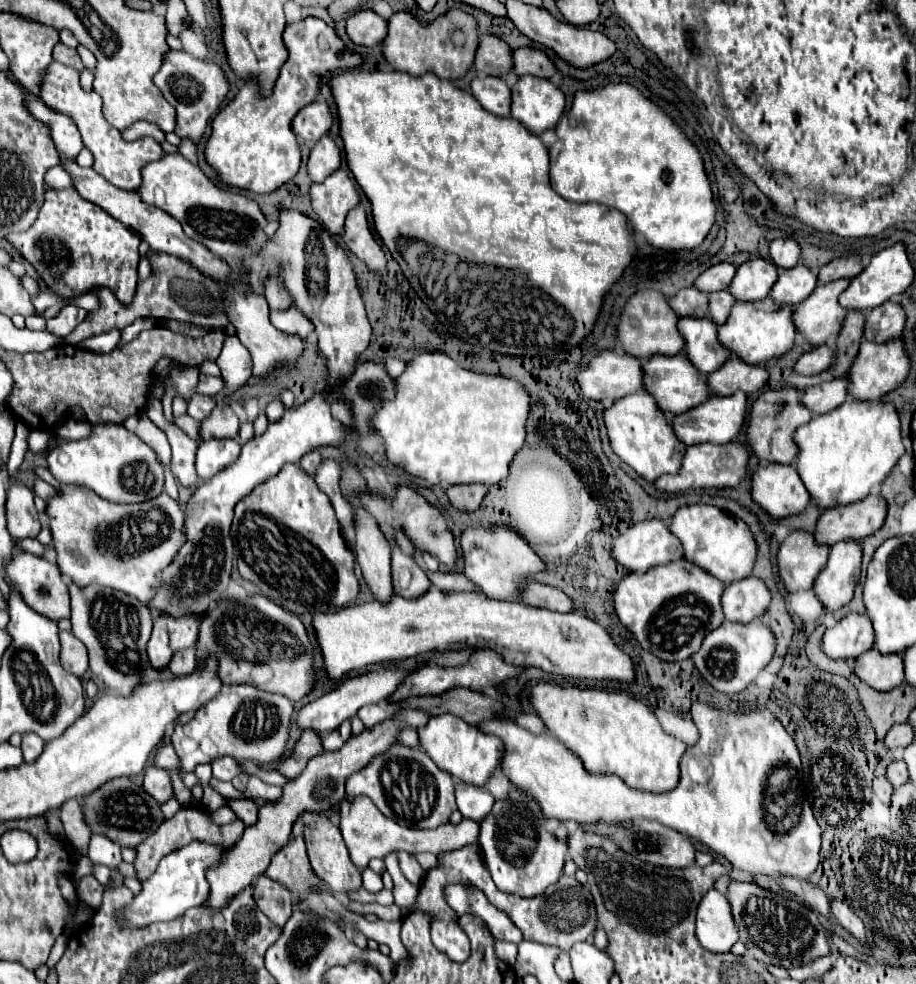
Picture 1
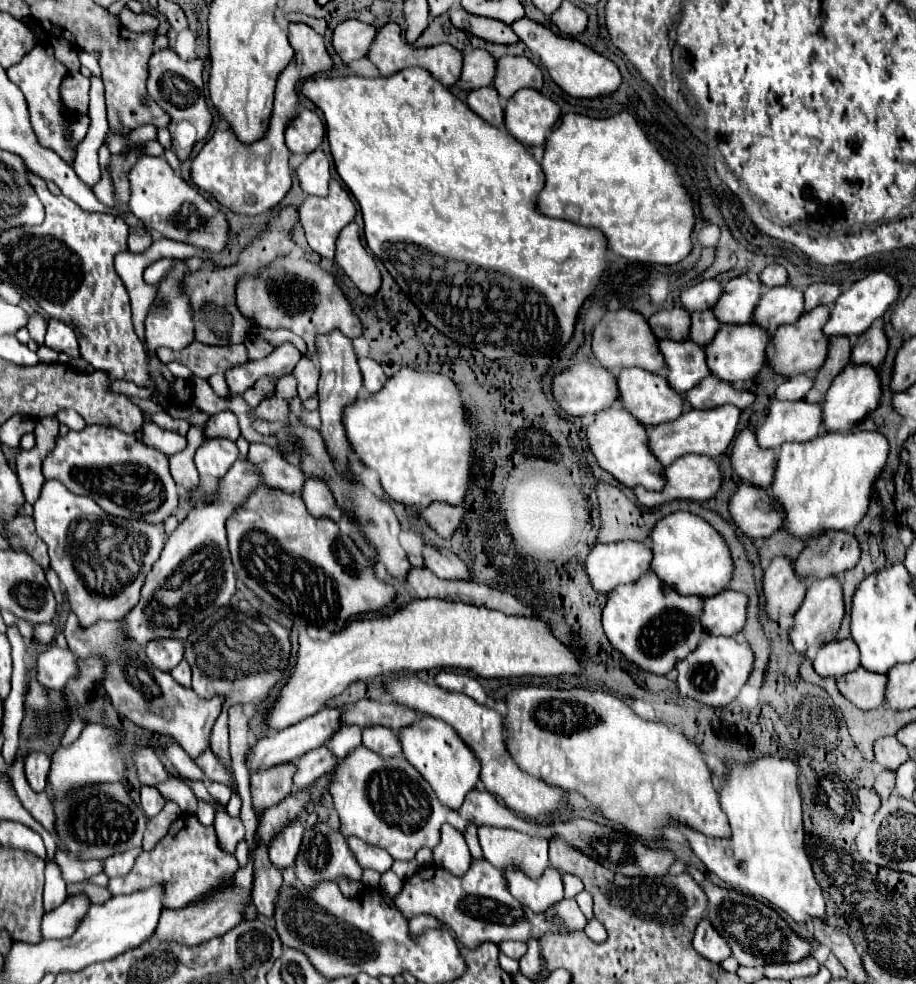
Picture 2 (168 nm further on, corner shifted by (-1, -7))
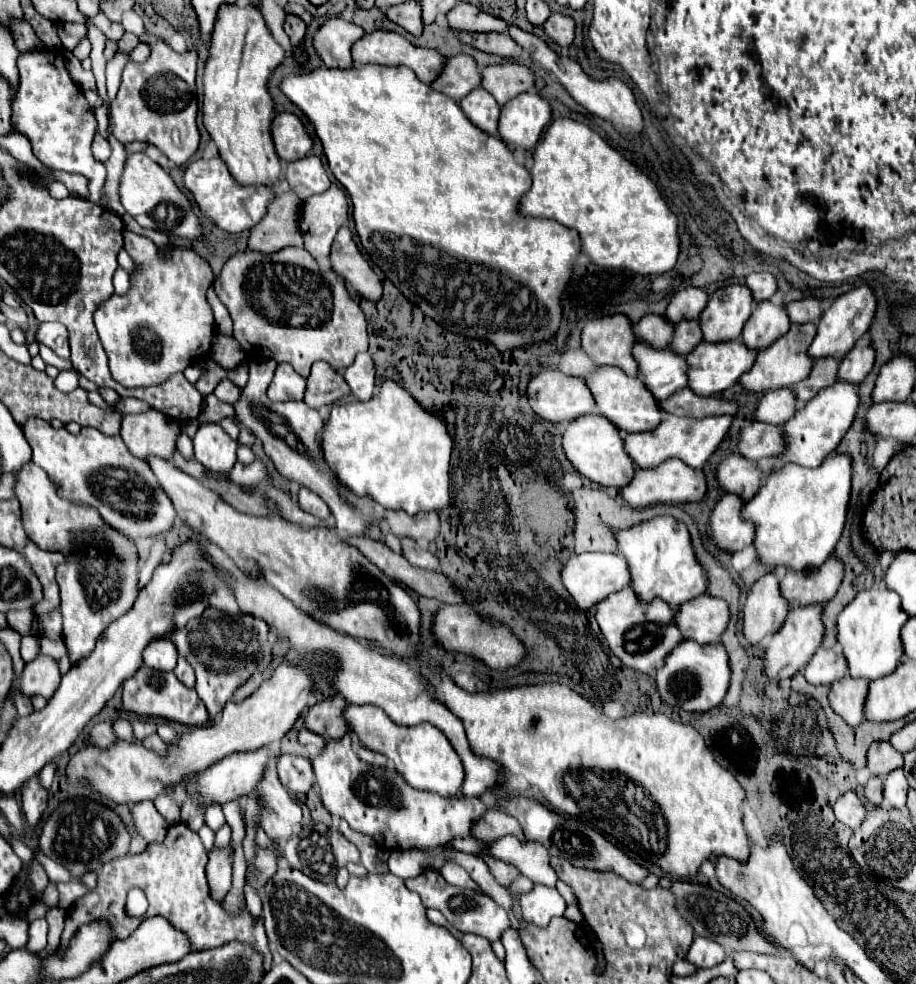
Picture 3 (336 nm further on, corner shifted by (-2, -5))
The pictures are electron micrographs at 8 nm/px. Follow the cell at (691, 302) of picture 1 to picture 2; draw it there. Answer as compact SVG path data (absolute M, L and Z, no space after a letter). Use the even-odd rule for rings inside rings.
M681 306L671 310L659 310L647 318L649 328L657 336L657 340L687 340L689 338L689 312Z

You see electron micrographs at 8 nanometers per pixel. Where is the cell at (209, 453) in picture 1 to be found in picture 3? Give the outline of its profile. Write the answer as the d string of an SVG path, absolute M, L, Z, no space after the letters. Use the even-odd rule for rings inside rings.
M202 424L194 436L196 460L208 470L226 474L236 462L236 442L218 426Z

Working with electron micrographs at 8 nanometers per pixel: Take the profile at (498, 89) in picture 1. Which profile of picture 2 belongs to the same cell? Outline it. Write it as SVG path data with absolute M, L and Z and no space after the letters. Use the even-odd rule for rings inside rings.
M491 86L477 88L477 90L469 92L465 102L487 124L491 124L495 128L501 128L503 126L503 102L497 96L497 92L493 92Z

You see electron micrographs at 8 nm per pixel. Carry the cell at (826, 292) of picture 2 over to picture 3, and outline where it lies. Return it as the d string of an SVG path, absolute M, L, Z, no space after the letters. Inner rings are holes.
M808 296L808 298L802 298L802 300L796 300L796 302L790 302L786 306L788 310L788 316L790 316L790 322L798 322L798 324L804 324L804 322L818 322L820 316L822 316L822 306L820 306L820 298L814 298L814 296Z

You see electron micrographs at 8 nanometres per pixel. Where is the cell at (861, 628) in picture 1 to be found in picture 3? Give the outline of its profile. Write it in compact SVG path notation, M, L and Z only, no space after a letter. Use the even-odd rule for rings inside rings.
M820 648L808 666L804 668L804 676L810 684L832 684L834 680L840 680L848 674L846 670L846 658L840 652Z

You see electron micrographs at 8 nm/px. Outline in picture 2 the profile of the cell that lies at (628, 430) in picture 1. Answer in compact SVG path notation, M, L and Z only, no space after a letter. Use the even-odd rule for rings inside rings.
M617 406L599 412L595 416L595 422L589 424L585 430L587 446L597 458L597 466L601 470L611 474L627 488L645 486L649 490L657 490L661 488L661 484L665 484L665 480L661 480L663 464L657 464L657 460L649 456L649 448L645 448L645 436L647 436L647 428L641 428L641 424L633 420L633 416L627 416L627 412Z

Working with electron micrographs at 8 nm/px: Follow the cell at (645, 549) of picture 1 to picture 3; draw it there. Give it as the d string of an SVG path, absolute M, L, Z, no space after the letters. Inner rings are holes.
M586 552L586 554L574 554L566 568L562 570L562 582L566 590L572 594L576 604L580 608L592 608L594 604L602 602L602 598L608 598L612 592L622 590L630 582L630 566L626 566L626 558L620 554L598 554L598 552Z

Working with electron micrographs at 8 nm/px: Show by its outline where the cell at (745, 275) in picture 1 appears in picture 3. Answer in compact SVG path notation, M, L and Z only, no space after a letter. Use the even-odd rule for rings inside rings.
M744 284L718 288L700 314L700 326L706 342L738 340L746 318L752 314L754 296Z

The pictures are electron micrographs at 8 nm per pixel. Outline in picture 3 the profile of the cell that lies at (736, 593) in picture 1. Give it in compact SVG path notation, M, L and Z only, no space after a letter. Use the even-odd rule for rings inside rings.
M702 594L676 610L676 624L686 640L696 640L698 644L720 642L722 630L730 620L730 608L722 598L710 598Z

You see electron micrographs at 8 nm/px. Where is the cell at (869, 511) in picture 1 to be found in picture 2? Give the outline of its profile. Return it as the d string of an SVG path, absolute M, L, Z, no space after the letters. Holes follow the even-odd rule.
M829 532L825 540L813 540L813 544L805 544L793 568L801 580L811 576L841 576L859 562L859 554L859 544L851 532Z

